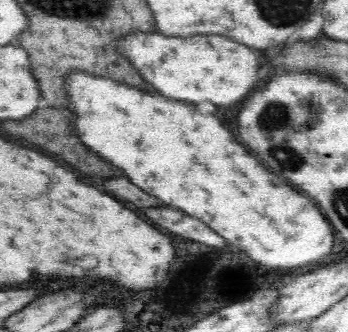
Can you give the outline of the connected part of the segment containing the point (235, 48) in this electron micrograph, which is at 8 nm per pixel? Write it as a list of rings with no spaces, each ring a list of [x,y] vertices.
[[[130,37],[122,43],[136,69],[166,97],[186,101],[214,101],[222,107],[242,101],[260,81],[260,71],[266,67],[268,57],[246,45],[230,41],[228,37]]]

